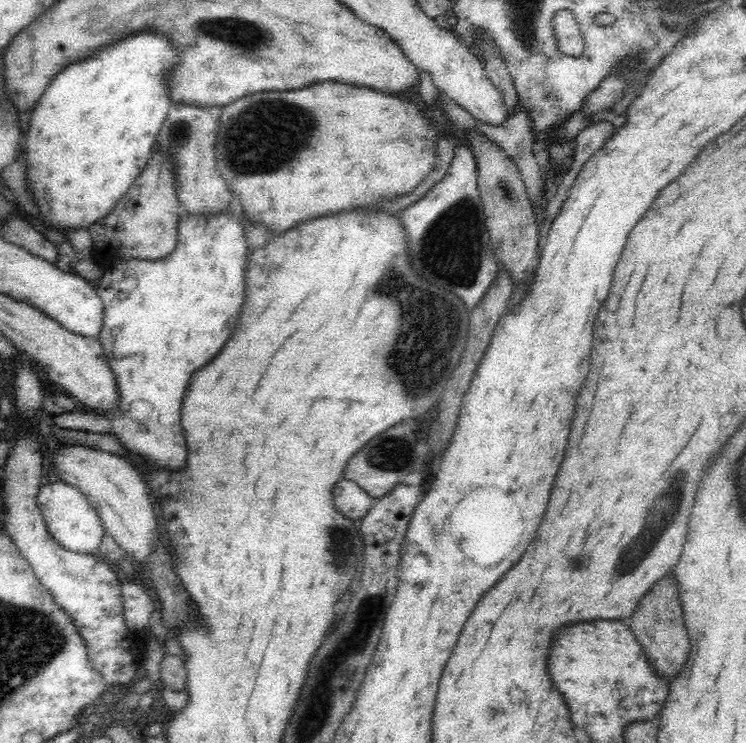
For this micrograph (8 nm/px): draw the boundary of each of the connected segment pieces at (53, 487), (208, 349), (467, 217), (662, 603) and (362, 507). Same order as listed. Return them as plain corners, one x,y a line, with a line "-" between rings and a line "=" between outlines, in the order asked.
62,481
52,484
49,482
40,486
36,500
49,533
62,548
80,554
98,553
98,546
102,542
105,530
97,510
92,508
78,488
=
224,211
222,214
216,216
190,216
183,212
180,222
178,222
178,242
176,248
168,254
164,259
158,261
144,261
144,260
123,260
116,259
112,261
112,268
105,271
102,277
94,283
97,293
104,303
104,318
102,328
99,334
99,340
103,347
104,355
108,359
108,364
114,373
116,379
116,389
118,389
118,406
114,410
108,412
98,412
91,416
83,416
80,411
67,410
60,414
53,416
52,419
56,426
68,430
85,430
86,432
102,433
114,435
124,447
130,451
138,454
152,466
160,467
160,469
180,470
184,468
184,458
186,458
186,442
184,442
184,432
180,426
180,406
182,406
182,396
184,390
188,386
188,380
194,372
194,368
202,368
206,366
224,346
224,342
230,338
232,326
238,318
236,312
240,312
240,306
244,302
245,296
245,269
248,259
248,242
245,236
245,230
240,222
234,218
234,214
229,211
=
458,139
454,141
453,151
454,157
444,178
432,186
416,204
402,210
400,224
406,230
408,258
410,258
412,270
420,274
424,280
428,280
430,284
457,294
466,308
471,311
480,302
492,281
496,280
500,266
494,255
494,247
491,245
485,224
484,206
477,189
476,161
472,149
467,142
=
672,571
662,576
644,598
638,602
628,621
630,630
640,643
649,665
658,676
672,680
684,668
690,652
690,637
684,626
682,607
679,599
679,584
=
342,476
333,489
335,507
342,515
351,519
361,519
372,506
372,497
358,484

